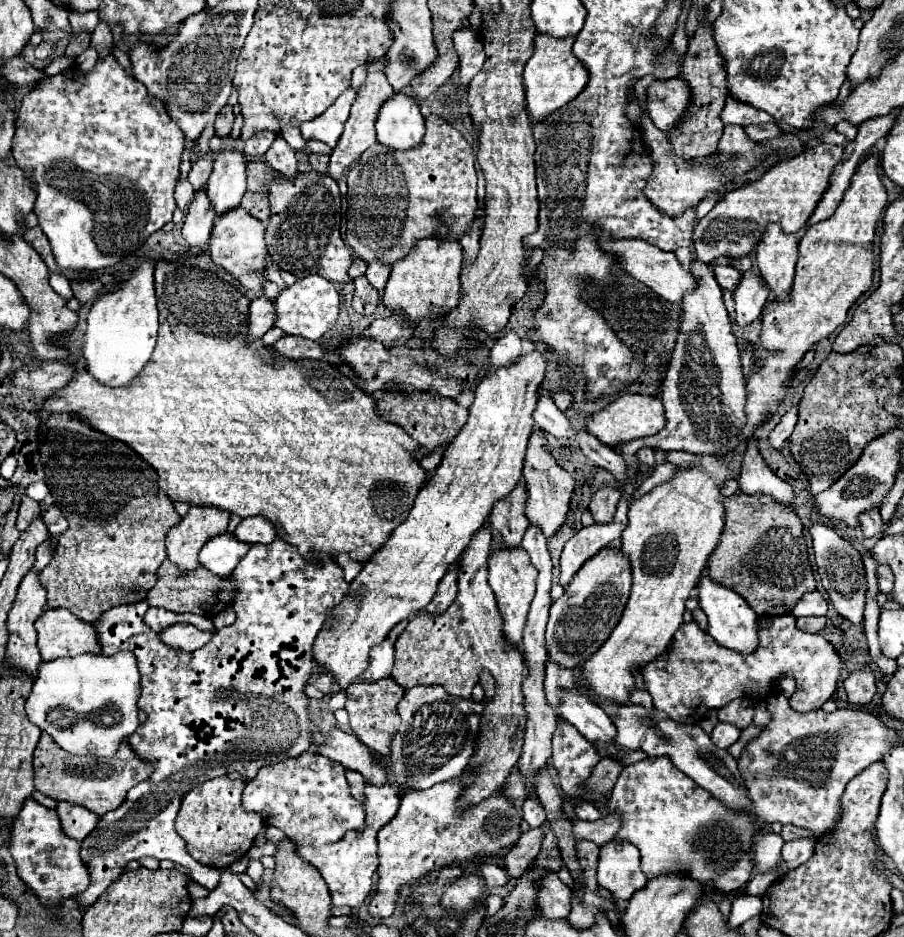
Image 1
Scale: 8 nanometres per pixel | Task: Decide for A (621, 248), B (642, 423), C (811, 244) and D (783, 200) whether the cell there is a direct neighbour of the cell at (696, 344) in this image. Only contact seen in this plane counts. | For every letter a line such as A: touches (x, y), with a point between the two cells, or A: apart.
A: touches (694, 289)
B: touches (654, 433)
C: touches (744, 410)
D: touches (702, 262)

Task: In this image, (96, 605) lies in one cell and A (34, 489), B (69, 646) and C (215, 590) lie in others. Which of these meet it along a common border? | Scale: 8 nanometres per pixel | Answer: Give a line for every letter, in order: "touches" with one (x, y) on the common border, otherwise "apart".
A: touches (47, 486)
B: touches (71, 613)
C: touches (156, 578)

